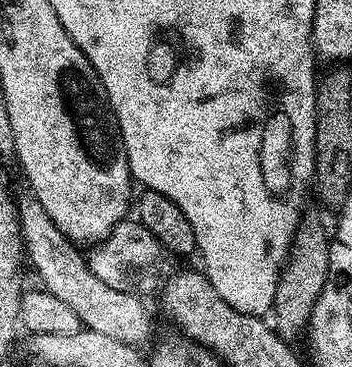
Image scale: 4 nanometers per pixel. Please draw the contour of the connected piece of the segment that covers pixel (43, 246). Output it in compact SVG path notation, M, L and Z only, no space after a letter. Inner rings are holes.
M32 193L18 194L17 216L21 226L21 242L27 259L33 262L37 275L41 278L40 286L44 290L59 297L60 301L69 305L78 315L80 324L95 333L107 333L107 337L115 337L115 341L123 341L138 349L153 335L153 319L145 308L146 300L140 295L119 293L119 289L111 289L111 285L103 285L95 273L91 273L88 262L80 255L78 246L61 232L47 217L47 209L39 205Z

